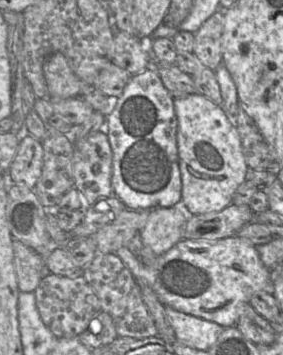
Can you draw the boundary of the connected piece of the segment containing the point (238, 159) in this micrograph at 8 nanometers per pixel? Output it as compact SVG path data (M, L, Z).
M198 93L174 98L177 118L177 146L181 176L181 207L187 215L218 212L232 204L238 186L246 179L248 166L239 133L220 105Z

